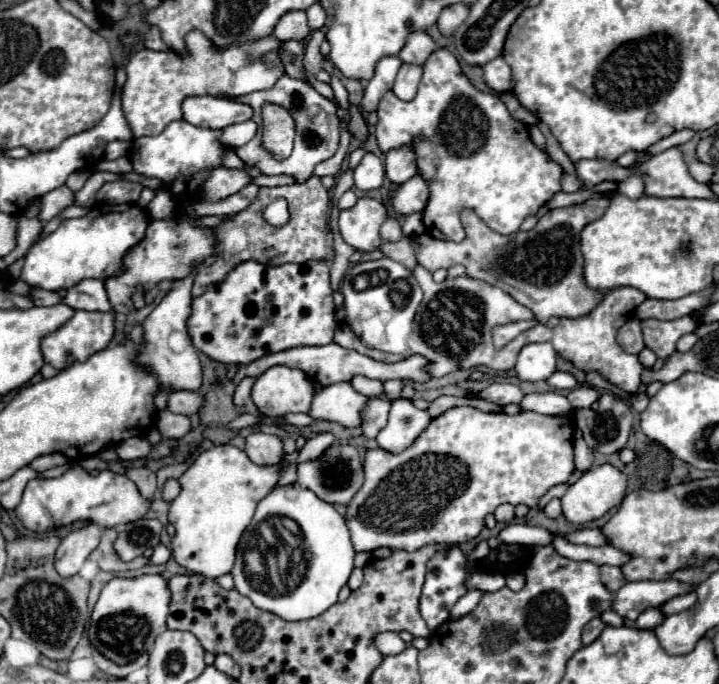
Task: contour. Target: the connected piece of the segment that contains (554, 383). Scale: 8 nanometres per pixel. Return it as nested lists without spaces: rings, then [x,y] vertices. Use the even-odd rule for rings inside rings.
[[[556,371],[554,375],[550,375],[550,379],[546,379],[546,383],[554,389],[574,389],[578,385],[576,379],[564,371]]]

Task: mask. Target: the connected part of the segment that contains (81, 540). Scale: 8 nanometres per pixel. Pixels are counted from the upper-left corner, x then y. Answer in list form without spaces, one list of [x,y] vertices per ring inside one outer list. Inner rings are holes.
[[[88,523],[82,529],[72,531],[68,537],[62,539],[56,551],[56,571],[62,577],[72,577],[80,571],[82,563],[100,543],[100,527]]]

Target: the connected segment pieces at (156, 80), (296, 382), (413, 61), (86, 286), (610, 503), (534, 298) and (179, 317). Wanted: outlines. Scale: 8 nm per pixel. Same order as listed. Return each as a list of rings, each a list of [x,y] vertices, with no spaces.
[[[194,29],[186,35],[186,53],[176,51],[152,51],[152,49],[140,49],[132,55],[132,59],[126,65],[128,79],[122,87],[122,109],[126,115],[126,121],[134,133],[134,137],[146,137],[146,135],[158,135],[164,131],[164,127],[172,121],[182,119],[182,101],[186,97],[198,97],[198,95],[212,95],[212,97],[242,97],[252,91],[270,89],[286,71],[284,63],[280,59],[280,39],[274,39],[274,35],[268,35],[266,39],[256,39],[250,43],[240,43],[234,47],[214,47],[202,31]]]
[[[286,365],[270,367],[252,387],[252,401],[256,409],[272,419],[286,413],[306,413],[314,399],[312,381],[306,373]]]
[[[412,33],[408,37],[408,43],[404,45],[404,49],[398,53],[398,57],[402,59],[402,63],[410,63],[410,65],[424,65],[426,59],[436,51],[436,43],[430,39],[428,33]]]
[[[84,279],[74,287],[66,289],[64,303],[72,309],[86,309],[86,311],[112,311],[108,301],[104,281],[102,279]]]
[[[600,465],[600,467],[594,467],[590,471],[586,471],[574,485],[568,487],[566,495],[562,497],[564,517],[570,523],[588,523],[588,521],[600,519],[612,507],[620,505],[620,501],[626,493],[626,483],[628,483],[626,475],[620,469],[616,469],[614,465]]]
[[[594,197],[566,209],[550,209],[544,213],[536,227],[530,231],[518,231],[514,235],[498,235],[492,231],[472,209],[464,211],[466,239],[462,243],[440,241],[430,235],[418,235],[412,239],[418,263],[430,273],[448,269],[452,265],[466,265],[466,275],[482,279],[510,293],[518,303],[532,309],[536,321],[518,321],[494,329],[494,347],[502,349],[508,341],[536,323],[546,323],[550,317],[582,317],[590,313],[602,299],[602,291],[594,291],[584,283],[584,257],[580,253],[580,231],[600,219],[608,207],[608,197]]]
[[[194,271],[186,279],[174,281],[172,291],[158,303],[158,307],[142,323],[146,345],[138,347],[138,361],[158,377],[160,389],[172,387],[172,389],[198,391],[202,383],[198,351],[188,335],[188,317],[192,311],[192,293],[190,293],[192,281],[194,281]]]

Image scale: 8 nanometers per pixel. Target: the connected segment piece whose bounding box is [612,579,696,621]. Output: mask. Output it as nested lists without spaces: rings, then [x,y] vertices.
[[[676,579],[624,583],[618,589],[616,599],[612,601],[612,609],[618,615],[634,621],[642,611],[646,611],[650,607],[660,607],[668,599],[678,597],[678,595],[686,595],[694,589],[696,589],[694,585],[684,583],[684,581],[676,581]]]

